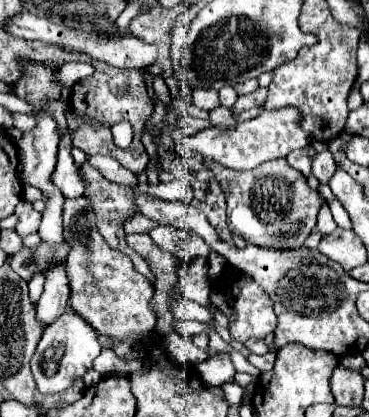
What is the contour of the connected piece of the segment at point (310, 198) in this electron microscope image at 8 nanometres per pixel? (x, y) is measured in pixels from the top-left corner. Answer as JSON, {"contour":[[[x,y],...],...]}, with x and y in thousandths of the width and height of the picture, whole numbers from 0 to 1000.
{"contour":[[[745,379],[691,408],[615,408],[588,388],[550,384],[583,417],[615,475],[615,537],[621,552],[669,580],[734,600],[816,595],[827,571],[859,537],[870,475],[837,451],[832,427],[778,393],[778,379]]]}

